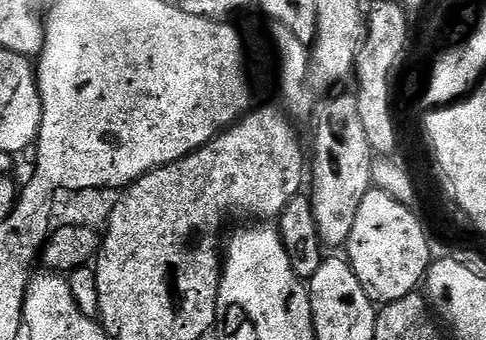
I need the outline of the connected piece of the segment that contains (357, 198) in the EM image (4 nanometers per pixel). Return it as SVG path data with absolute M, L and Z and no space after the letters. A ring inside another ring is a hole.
M348 93L348 95L338 95L335 99L328 100L318 111L318 128L314 131L314 157L312 153L314 195L309 196L310 204L314 209L316 229L321 242L327 248L341 248L348 241L348 233L352 233L352 221L356 221L356 212L360 210L360 201L364 201L364 197L372 189L371 162L372 150L360 121L355 96Z

